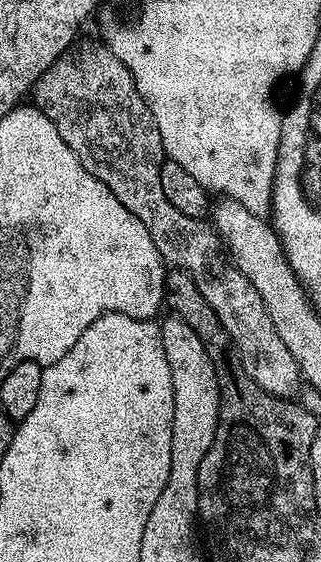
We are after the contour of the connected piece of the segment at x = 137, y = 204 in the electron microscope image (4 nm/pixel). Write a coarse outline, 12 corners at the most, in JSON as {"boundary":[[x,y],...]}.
{"boundary":[[105,45],[58,59],[32,102],[83,169],[187,273],[247,377],[301,369],[208,222],[163,197],[161,128]]}

